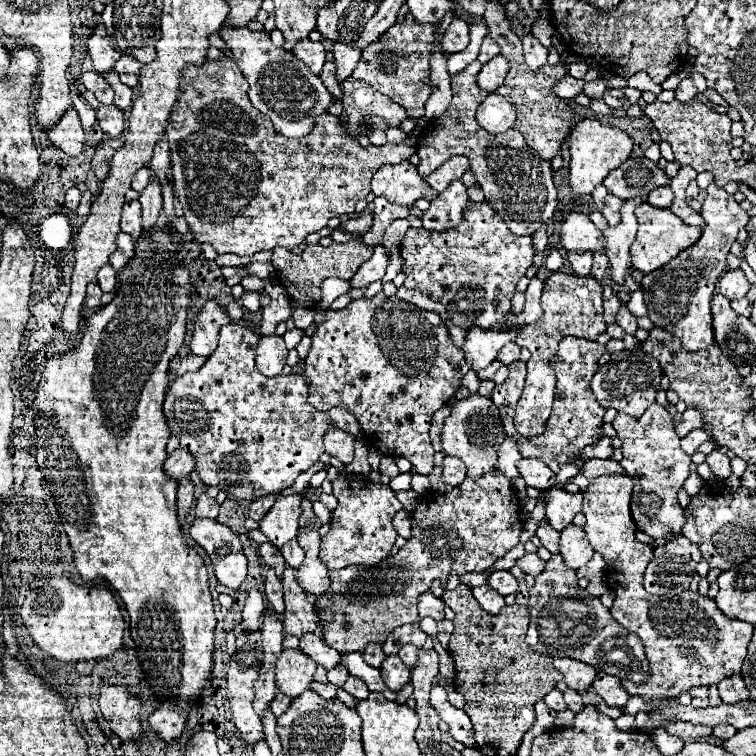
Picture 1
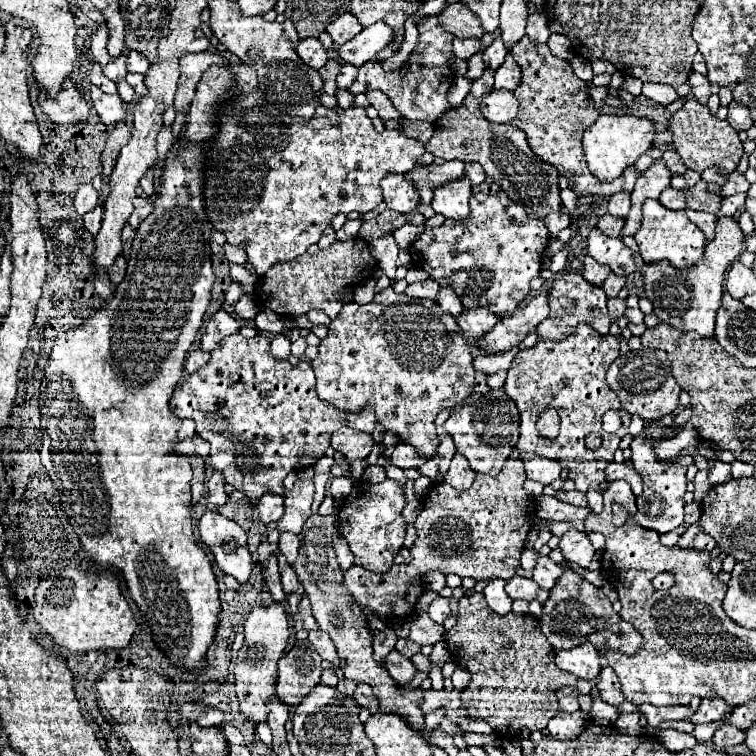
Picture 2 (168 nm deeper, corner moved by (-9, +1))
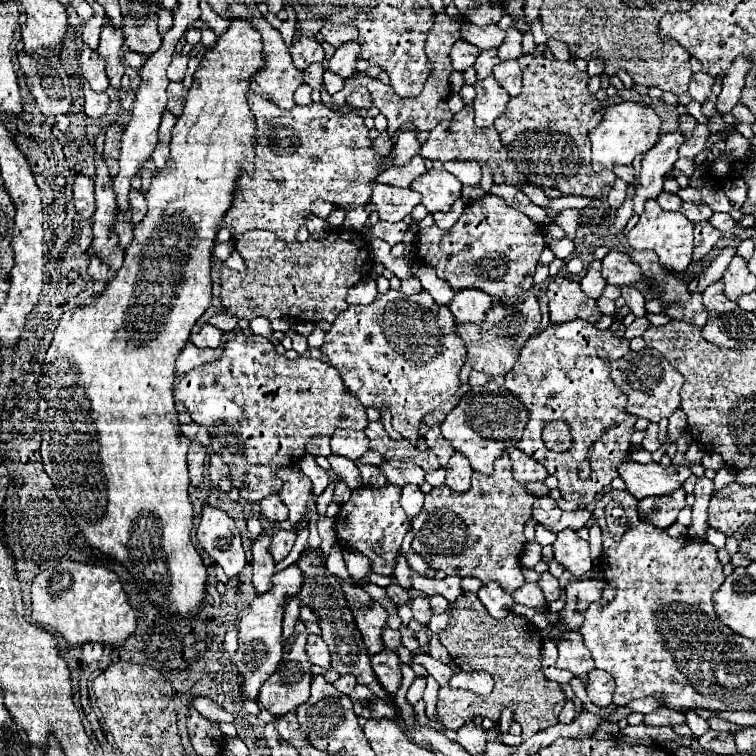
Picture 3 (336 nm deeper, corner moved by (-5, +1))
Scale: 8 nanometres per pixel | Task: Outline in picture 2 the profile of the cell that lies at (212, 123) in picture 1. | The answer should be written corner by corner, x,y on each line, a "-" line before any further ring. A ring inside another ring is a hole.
186,53
180,57
180,79
176,91
176,111
188,109
192,101
192,87
198,85
202,73
210,65
226,65
236,75
238,91
232,101
220,105
220,133
206,143
206,213
214,229
222,231
230,245
238,245
248,253
256,275
262,277
272,265
292,261
306,253
312,243
318,243
330,219
338,213
368,213
382,203
380,181
388,173
408,173
426,151
420,141
406,137
402,131
376,133
372,121
362,107
328,109
318,107
312,119
290,117
278,113
258,97
258,79
244,63
230,63
220,53

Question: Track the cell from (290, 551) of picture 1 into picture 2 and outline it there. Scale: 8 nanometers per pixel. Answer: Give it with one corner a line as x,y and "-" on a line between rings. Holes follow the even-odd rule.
280,533
280,541
278,541
278,551
286,557
286,561
292,565
294,559
298,557
298,535
296,533

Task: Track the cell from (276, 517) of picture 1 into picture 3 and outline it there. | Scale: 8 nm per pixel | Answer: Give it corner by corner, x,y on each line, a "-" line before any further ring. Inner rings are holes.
292,467
280,469
278,477
284,481
278,495
290,511
288,513
288,523
292,527
296,527
302,521
302,517
306,515
306,501
308,501
308,493
312,489
312,483
302,471
296,471

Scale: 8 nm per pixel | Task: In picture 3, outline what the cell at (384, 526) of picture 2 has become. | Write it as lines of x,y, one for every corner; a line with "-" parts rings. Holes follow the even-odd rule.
386,485
386,487
358,487
352,491
350,501
340,505
340,513
336,515
336,533
338,543
344,549
356,549
370,557
370,569
380,575
392,575
396,565
396,555
402,545
402,539
410,527
408,517
400,507
402,487

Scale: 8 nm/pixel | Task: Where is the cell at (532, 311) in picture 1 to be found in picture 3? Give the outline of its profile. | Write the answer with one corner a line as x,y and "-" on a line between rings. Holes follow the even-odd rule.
526,297
524,301
512,305
494,303
486,313
486,321
482,325
458,325
458,335
462,337
468,351
466,363
472,369
484,371
492,377
504,377
514,365
524,343
536,333
538,325
540,325
540,307
536,297

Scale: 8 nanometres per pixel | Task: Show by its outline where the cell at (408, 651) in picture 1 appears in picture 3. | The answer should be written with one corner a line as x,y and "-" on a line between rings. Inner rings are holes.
386,627
386,629
384,629
384,645
386,645
388,649
396,651
396,649
402,645
402,635
400,635
400,631
394,631
394,629

